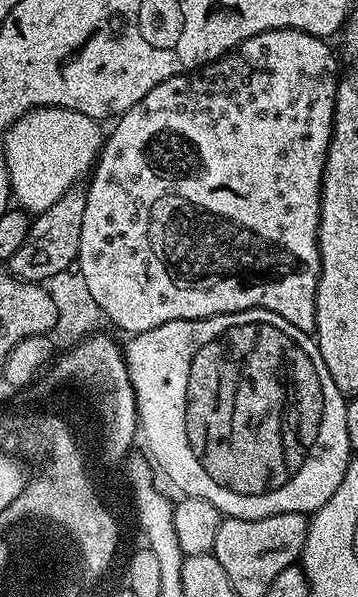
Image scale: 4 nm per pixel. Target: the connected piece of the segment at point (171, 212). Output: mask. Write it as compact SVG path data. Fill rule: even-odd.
M273 29L272 31L264 31L260 35L252 35L241 41L235 49L230 50L223 57L218 57L215 61L208 62L207 65L201 65L193 73L182 73L179 77L173 77L156 87L152 87L152 91L148 91L148 95L144 95L144 99L140 99L140 103L136 103L136 107L132 107L127 113L122 114L113 122L114 130L111 133L109 130L108 136L105 138L102 151L92 171L92 178L94 177L94 179L90 185L88 184L86 206L84 207L84 227L80 227L80 251L76 262L77 272L82 275L88 285L89 294L96 299L96 303L102 308L103 318L107 322L110 323L111 321L116 328L123 329L126 335L133 335L144 331L152 331L152 327L160 327L164 323L172 323L173 321L198 321L201 317L215 317L221 313L235 313L245 309L267 309L284 319L288 319L288 323L300 327L300 331L308 334L315 332L316 291L318 290L318 280L322 274L322 260L318 250L318 224L320 223L320 207L322 206L322 176L324 175L326 156L328 155L328 147L334 130L336 91L340 80L338 61L334 58L333 51L330 50L330 44L329 40L316 35L308 35L304 31L296 31L295 29Z

